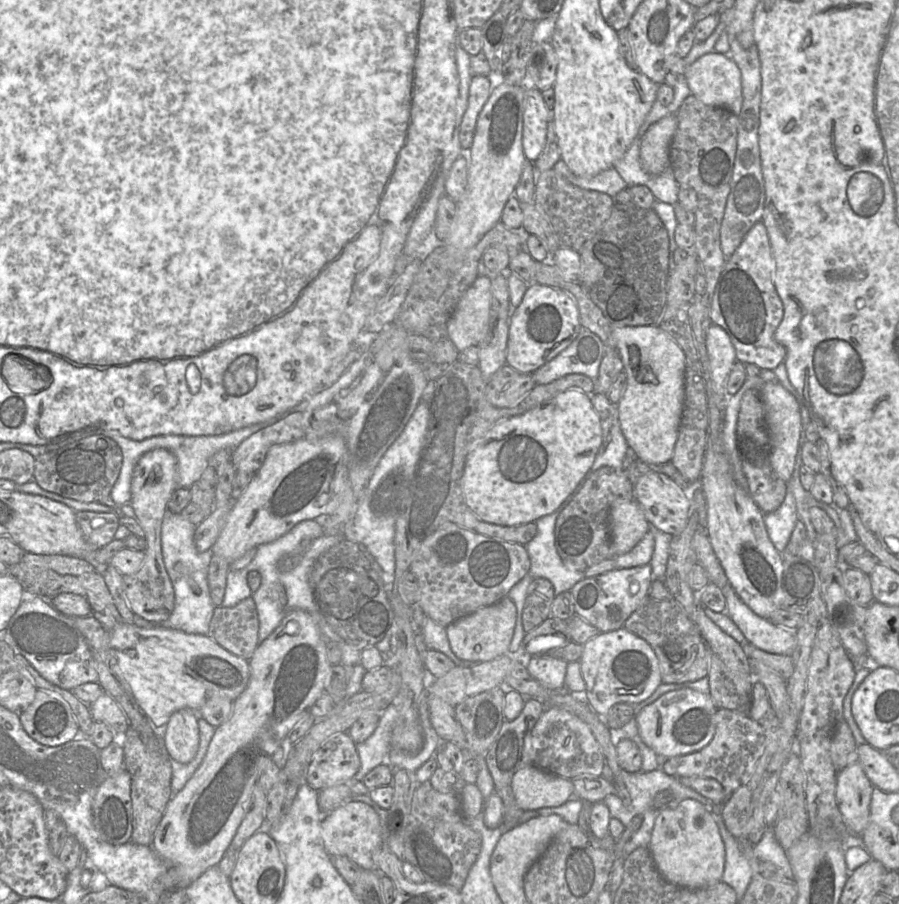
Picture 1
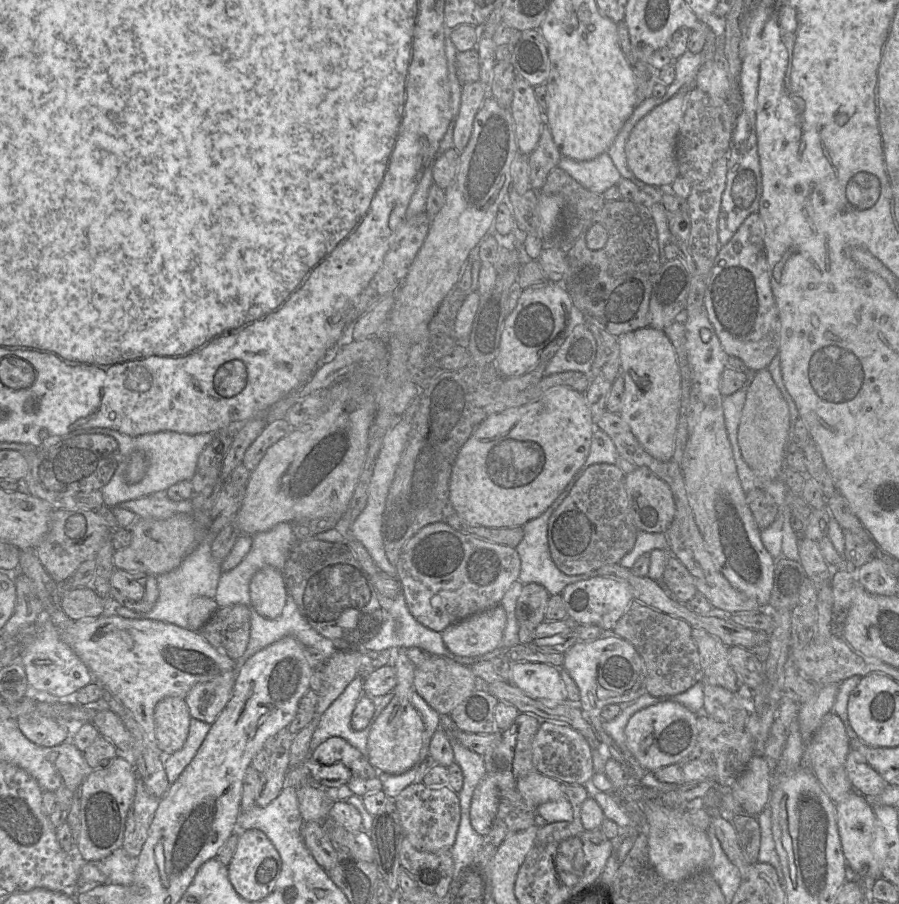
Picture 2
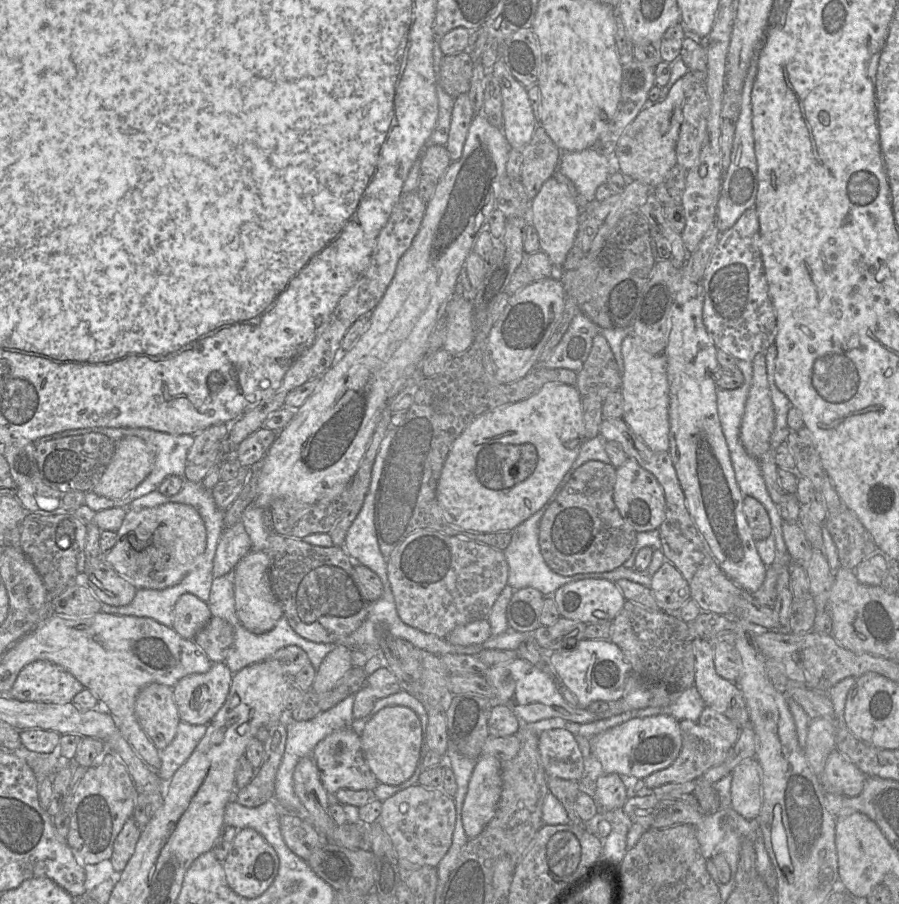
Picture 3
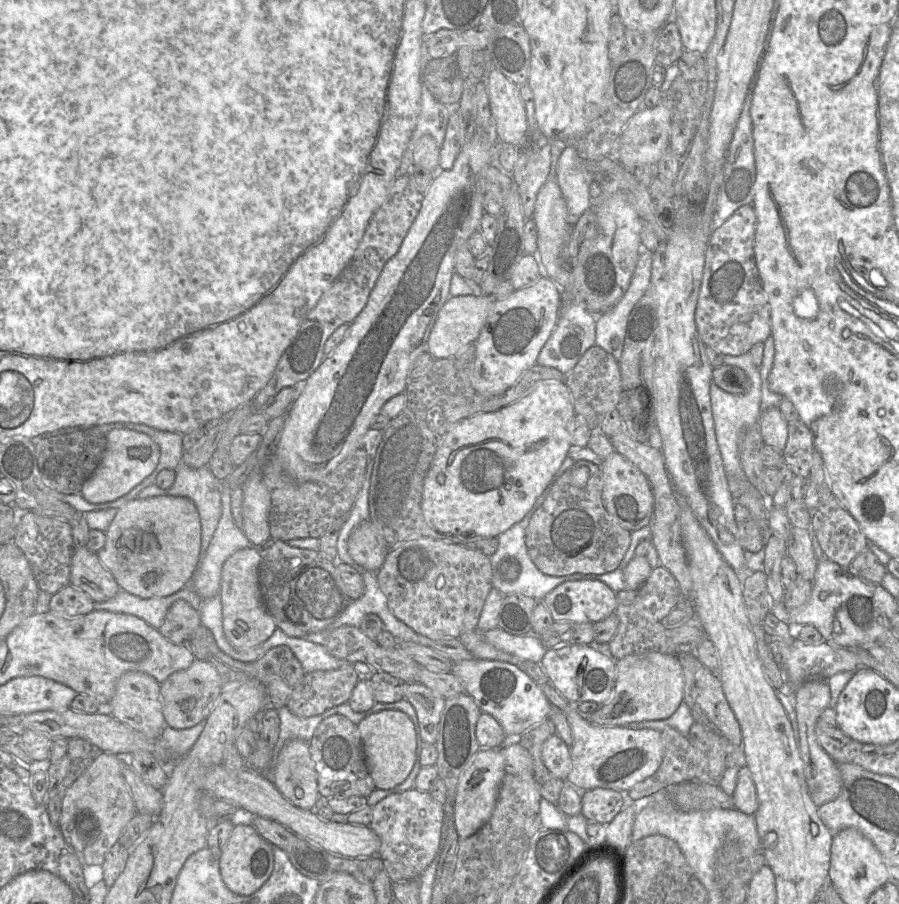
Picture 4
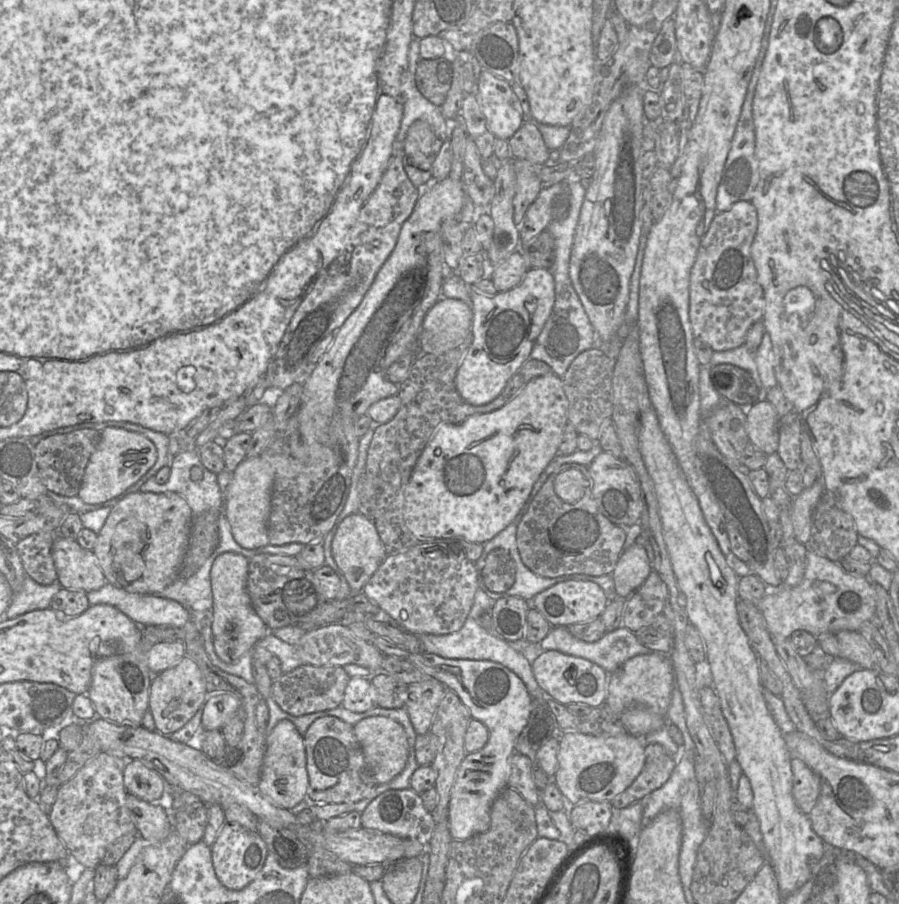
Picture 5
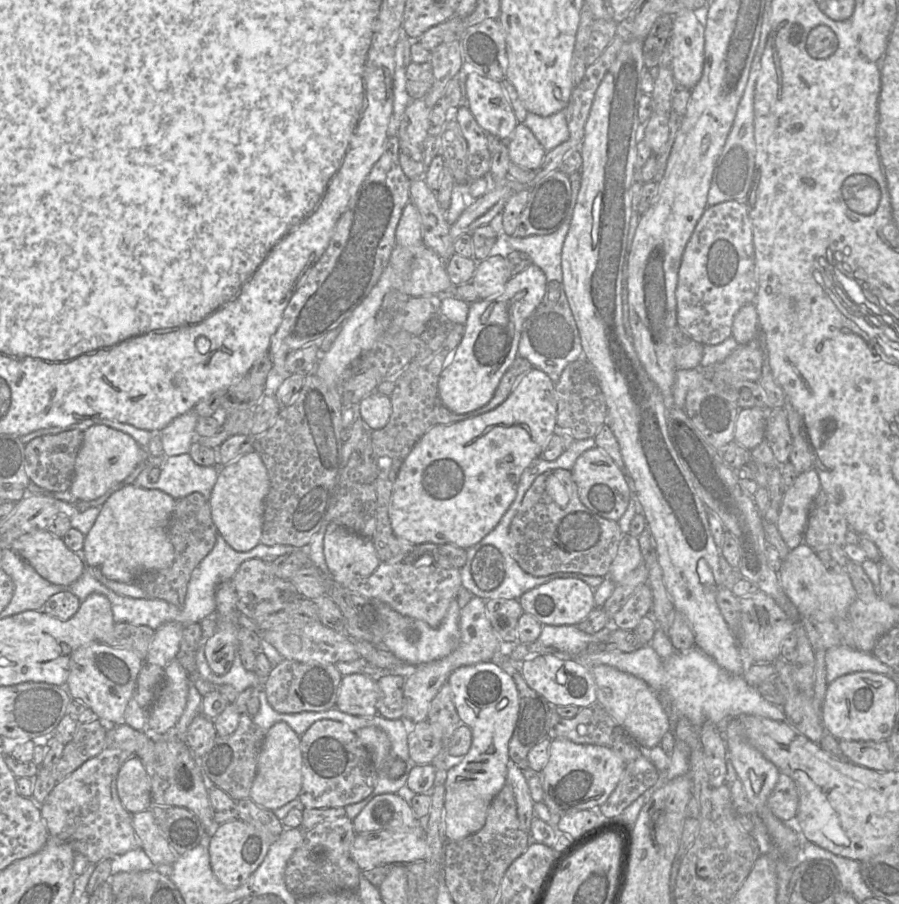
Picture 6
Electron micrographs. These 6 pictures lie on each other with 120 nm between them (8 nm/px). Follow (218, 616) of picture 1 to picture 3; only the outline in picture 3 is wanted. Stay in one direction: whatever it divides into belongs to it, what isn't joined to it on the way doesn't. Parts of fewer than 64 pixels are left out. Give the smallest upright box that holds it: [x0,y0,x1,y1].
[193,617,235,663]

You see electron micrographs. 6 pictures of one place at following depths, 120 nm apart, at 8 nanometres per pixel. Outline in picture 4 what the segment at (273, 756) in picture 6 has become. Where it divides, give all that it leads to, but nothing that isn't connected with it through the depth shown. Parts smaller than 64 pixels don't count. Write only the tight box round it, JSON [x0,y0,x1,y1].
[269,739,320,810]

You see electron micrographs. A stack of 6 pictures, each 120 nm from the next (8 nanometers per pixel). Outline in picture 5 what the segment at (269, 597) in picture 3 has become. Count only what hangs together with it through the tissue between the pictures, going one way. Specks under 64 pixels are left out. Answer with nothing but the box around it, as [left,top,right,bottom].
[210,553,269,664]

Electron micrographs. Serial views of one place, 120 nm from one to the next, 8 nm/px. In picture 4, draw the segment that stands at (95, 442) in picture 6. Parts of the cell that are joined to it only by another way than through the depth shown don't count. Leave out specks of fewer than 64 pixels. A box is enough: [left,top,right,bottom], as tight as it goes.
[81,429,159,504]

